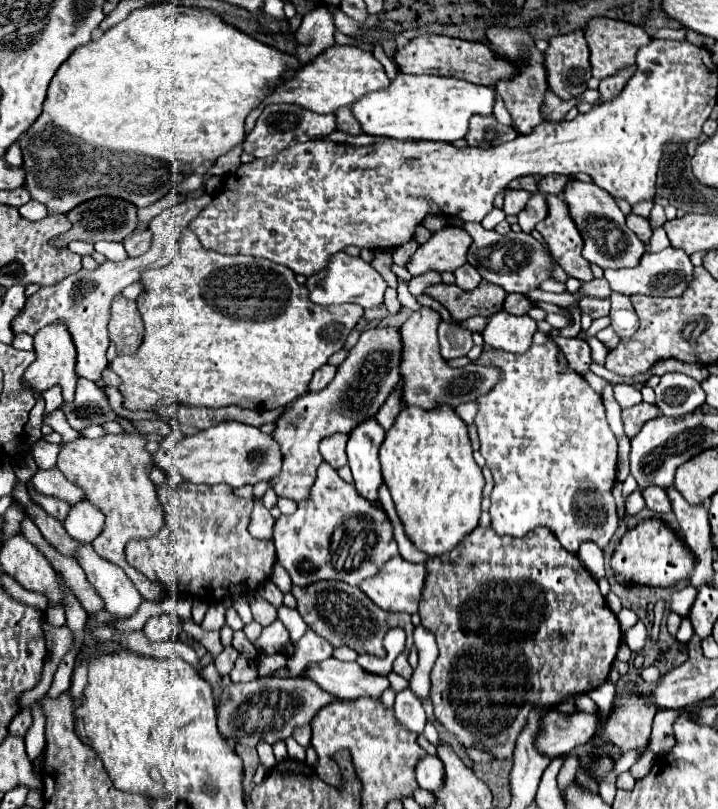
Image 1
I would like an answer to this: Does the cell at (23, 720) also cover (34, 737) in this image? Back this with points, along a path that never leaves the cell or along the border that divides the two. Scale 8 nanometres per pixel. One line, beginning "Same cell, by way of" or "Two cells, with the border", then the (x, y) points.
Two cells, with the border (24, 737), (26, 735), (26, 732), (28, 731), (28, 728), (30, 728), (30, 726), (32, 726), (32, 724), (34, 723), (34, 717), (31, 708)

